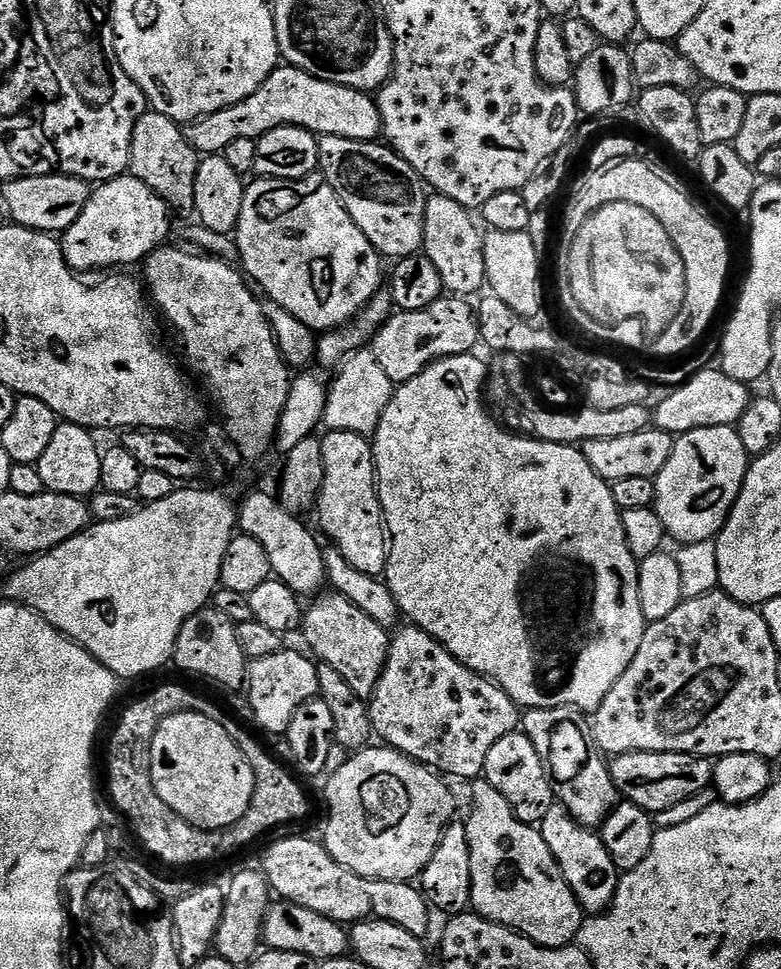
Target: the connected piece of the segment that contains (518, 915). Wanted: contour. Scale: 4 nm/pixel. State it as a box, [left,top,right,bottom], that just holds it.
[464,779,586,948]

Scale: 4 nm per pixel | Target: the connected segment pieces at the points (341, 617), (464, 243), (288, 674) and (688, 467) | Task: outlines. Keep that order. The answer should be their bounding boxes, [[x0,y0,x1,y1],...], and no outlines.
[[302,591,389,697],[423,194,488,298],[246,650,319,737],[654,427,750,545]]

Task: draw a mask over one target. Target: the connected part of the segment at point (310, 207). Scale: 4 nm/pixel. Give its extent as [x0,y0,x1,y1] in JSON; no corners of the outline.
[234,174,382,333]

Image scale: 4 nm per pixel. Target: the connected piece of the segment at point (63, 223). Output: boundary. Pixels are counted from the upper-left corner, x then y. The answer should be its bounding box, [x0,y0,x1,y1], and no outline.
[3,176,90,234]

